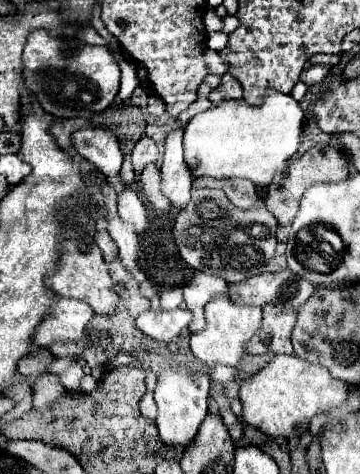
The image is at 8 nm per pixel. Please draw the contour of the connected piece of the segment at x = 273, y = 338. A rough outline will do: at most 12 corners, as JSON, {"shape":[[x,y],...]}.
{"shape":[[262,307],[246,353],[292,353],[296,311]]}

